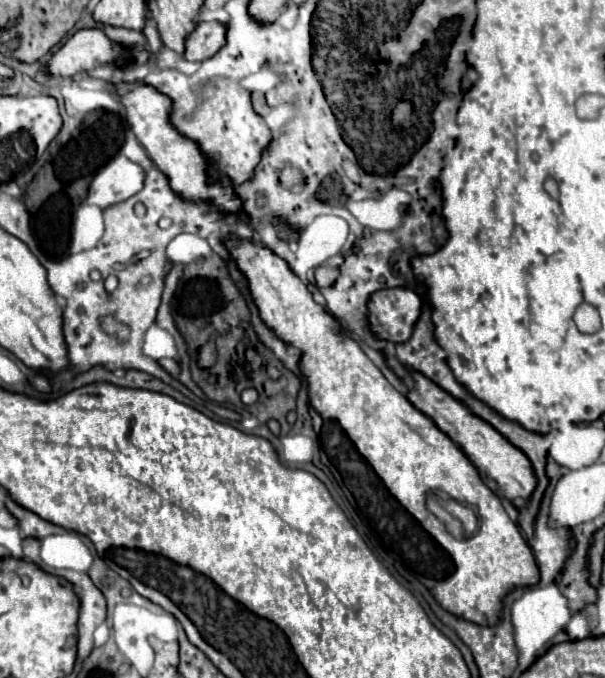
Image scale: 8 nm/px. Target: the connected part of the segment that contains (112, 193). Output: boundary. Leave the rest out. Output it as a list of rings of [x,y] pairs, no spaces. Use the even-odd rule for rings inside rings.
[[[117,155],[94,177],[87,203],[99,205],[101,209],[121,203],[143,189],[145,169],[139,163],[129,161],[123,155]]]

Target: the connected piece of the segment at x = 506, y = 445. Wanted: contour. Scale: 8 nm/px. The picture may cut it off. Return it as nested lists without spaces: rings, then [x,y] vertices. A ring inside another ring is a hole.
[[[409,371],[409,375],[413,381],[413,387],[407,391],[409,401],[421,413],[431,417],[435,421],[435,425],[463,449],[463,453],[473,461],[473,465],[479,469],[479,473],[483,477],[491,479],[497,485],[495,493],[509,501],[515,501],[515,499],[527,501],[531,497],[533,489],[537,487],[537,475],[533,473],[533,465],[531,465],[529,457],[523,451],[519,451],[517,447],[513,447],[495,427],[491,427],[487,421],[477,417],[465,403],[461,403],[459,399],[455,399],[453,395],[443,391],[431,379],[427,379],[425,375],[421,375],[417,371]]]

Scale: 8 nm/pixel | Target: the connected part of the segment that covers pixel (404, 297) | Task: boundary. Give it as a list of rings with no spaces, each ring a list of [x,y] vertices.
[[[403,287],[381,289],[369,299],[371,331],[377,337],[393,343],[405,341],[419,319],[419,311],[421,299],[415,291]]]

